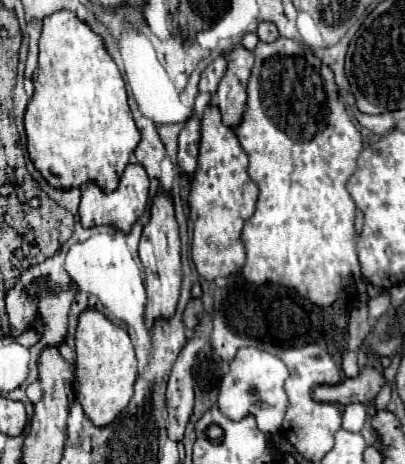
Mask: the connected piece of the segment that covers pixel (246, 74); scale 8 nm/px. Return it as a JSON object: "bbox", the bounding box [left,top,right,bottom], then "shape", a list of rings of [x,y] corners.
{"bbox":[214,46,254,126],"shape":[[[236,46],[228,54],[226,76],[222,78],[218,92],[214,96],[214,104],[222,112],[222,120],[228,126],[236,126],[242,118],[242,110],[246,104],[246,84],[250,78],[250,70],[254,64],[254,56],[244,46]]]}

